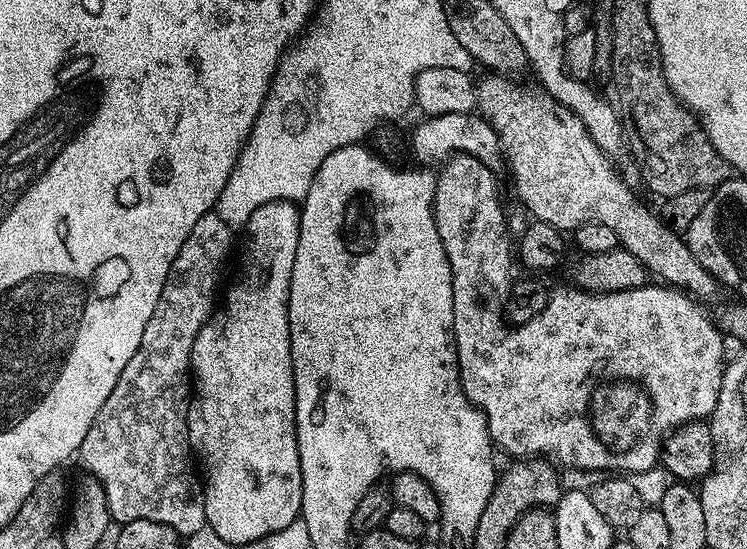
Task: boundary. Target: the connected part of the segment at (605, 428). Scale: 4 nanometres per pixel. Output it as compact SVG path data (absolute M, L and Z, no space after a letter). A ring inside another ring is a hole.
M465 150L463 152L457 152L443 161L442 167L439 169L436 178L436 197L432 203L432 216L436 220L438 226L438 238L442 238L442 246L446 250L446 258L450 262L450 270L456 268L456 275L452 277L452 289L454 290L454 296L460 296L460 300L454 300L454 304L460 304L460 308L468 308L468 304L484 304L484 308L492 308L492 304L496 304L496 316L500 317L496 320L496 328L484 328L484 332L480 332L480 328L472 328L472 336L476 336L476 340L472 340L472 348L457 348L458 354L458 366L460 367L460 387L463 388L466 398L471 400L477 408L483 412L484 417L488 420L488 432L492 435L492 443L497 449L500 448L504 452L509 452L510 455L516 456L512 458L536 458L544 457L551 458L557 465L567 468L583 468L586 471L600 471L603 474L635 474L637 472L648 472L650 469L657 467L658 461L662 456L662 449L664 441L667 437L673 435L677 428L681 428L684 424L689 424L691 420L704 420L711 417L712 411L716 409L716 403L720 401L720 391L722 390L722 382L724 381L724 369L726 367L726 353L724 350L724 338L725 335L720 331L715 319L711 315L707 316L703 312L701 305L697 303L693 297L671 287L671 286L656 286L660 288L652 288L653 286L645 286L638 290L622 290L621 292L588 292L584 288L577 288L575 286L567 286L568 288L560 288L551 293L546 302L546 310L542 310L537 316L530 322L521 324L516 327L509 327L506 323L506 308L500 304L500 300L506 304L509 298L504 295L504 288L510 291L512 289L512 281L514 279L514 273L512 273L512 264L514 268L514 244L508 241L510 238L509 221L506 219L506 213L504 214L504 204L500 201L500 188L496 185L496 179L498 179L497 173L492 172L482 163L478 158L474 158L471 151ZM476 236L480 236L480 252L472 252L472 248L476 248ZM460 260L480 260L480 276L476 276L476 268L472 268L472 276L464 276L464 280L460 280L460 272L468 272L468 264L460 264ZM476 288L480 288L480 300L468 300L468 296L472 296L472 292L476 292ZM564 412L572 412L572 420L564 420Z

